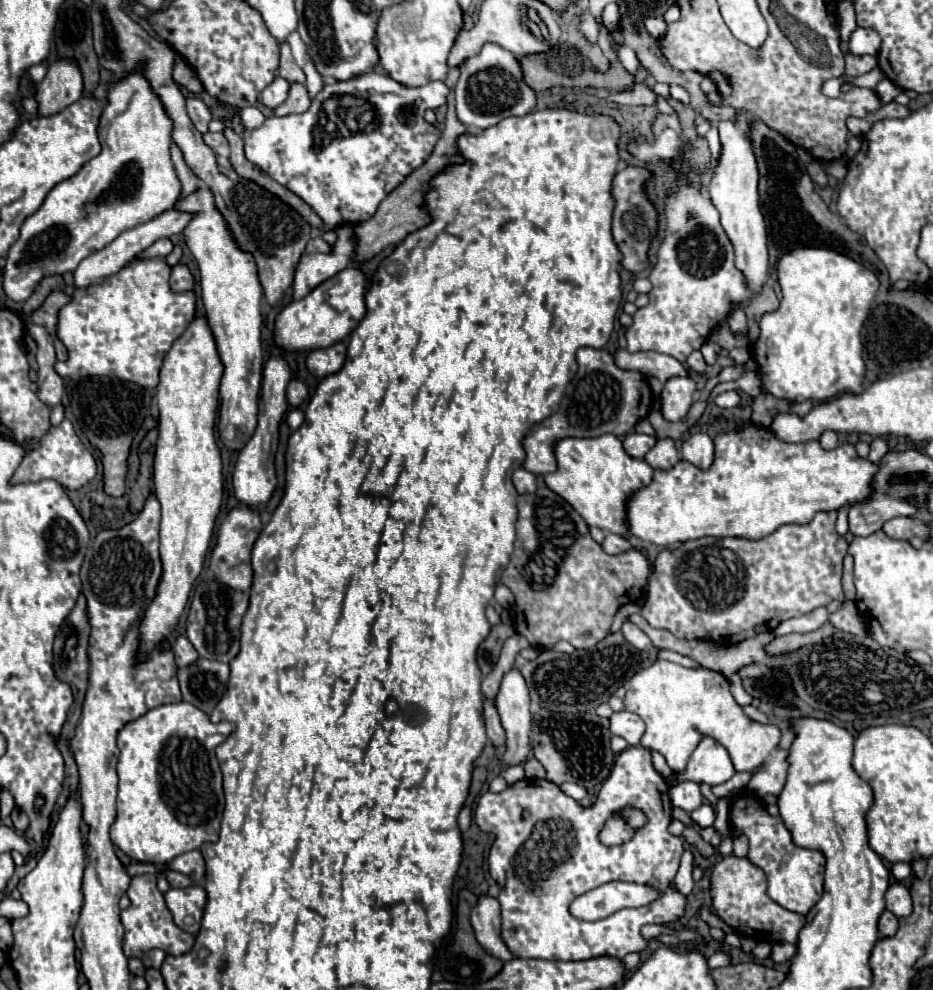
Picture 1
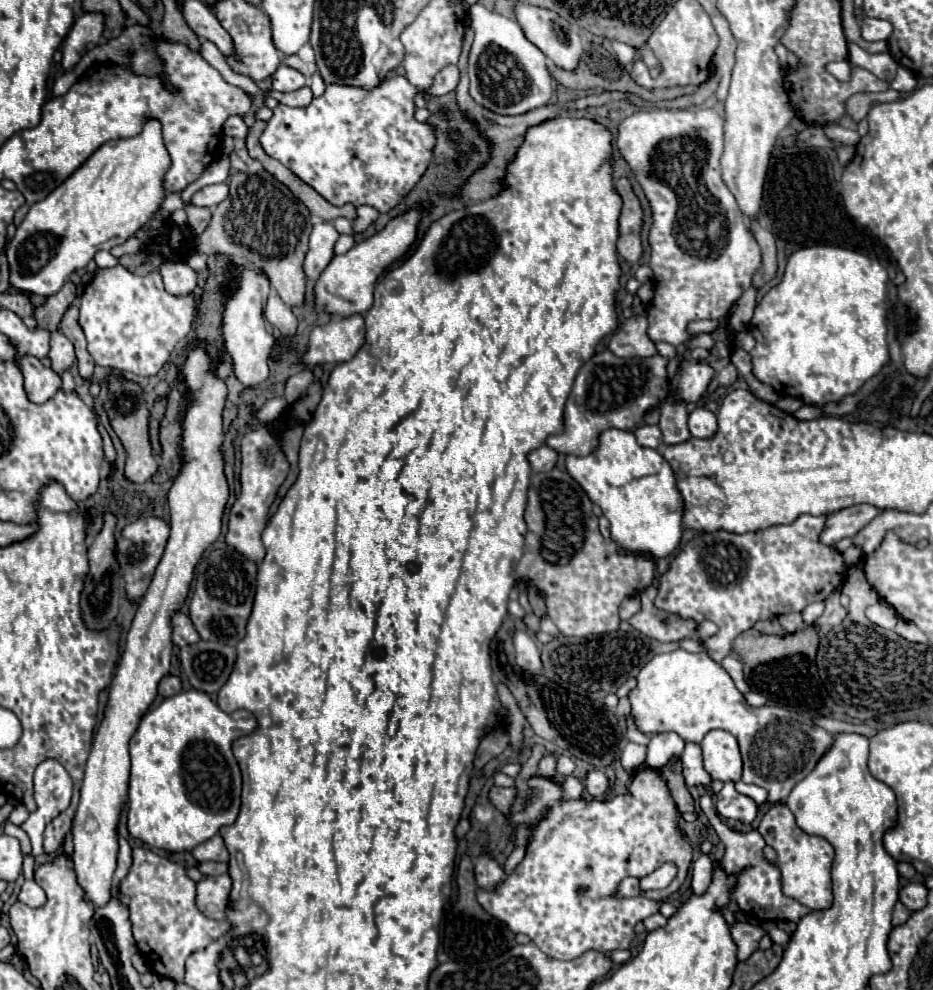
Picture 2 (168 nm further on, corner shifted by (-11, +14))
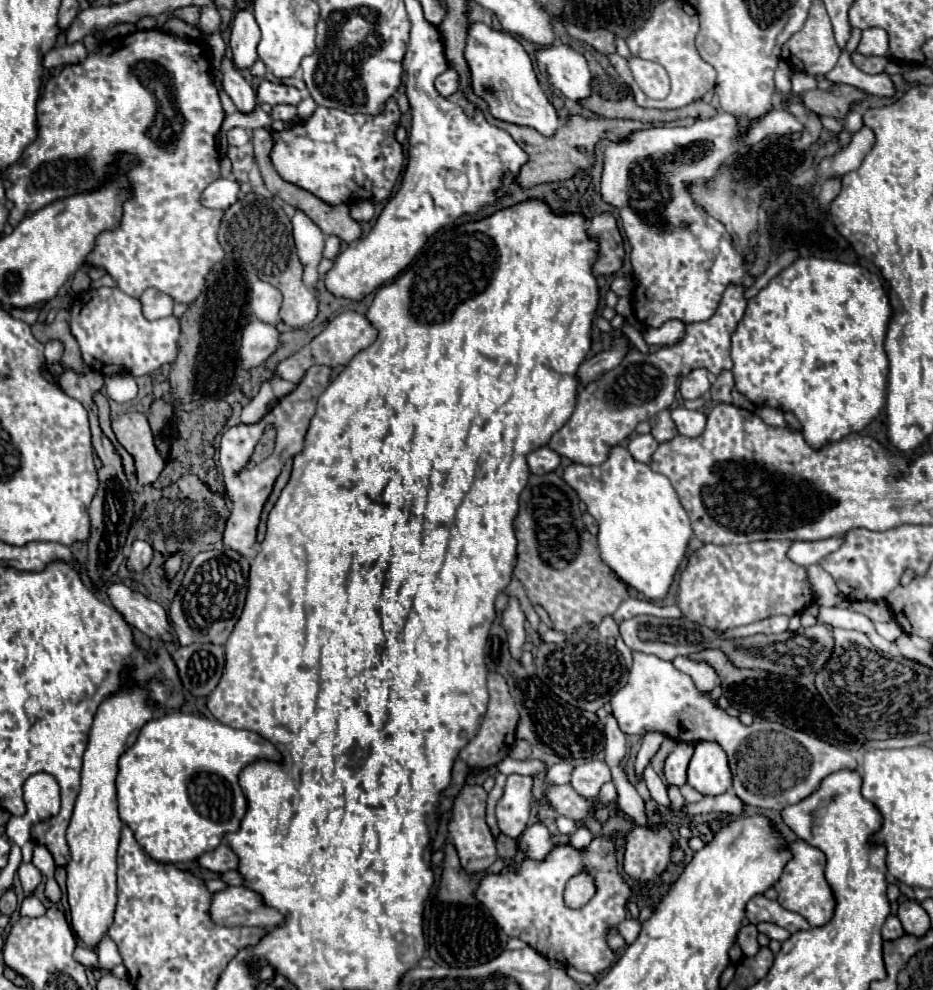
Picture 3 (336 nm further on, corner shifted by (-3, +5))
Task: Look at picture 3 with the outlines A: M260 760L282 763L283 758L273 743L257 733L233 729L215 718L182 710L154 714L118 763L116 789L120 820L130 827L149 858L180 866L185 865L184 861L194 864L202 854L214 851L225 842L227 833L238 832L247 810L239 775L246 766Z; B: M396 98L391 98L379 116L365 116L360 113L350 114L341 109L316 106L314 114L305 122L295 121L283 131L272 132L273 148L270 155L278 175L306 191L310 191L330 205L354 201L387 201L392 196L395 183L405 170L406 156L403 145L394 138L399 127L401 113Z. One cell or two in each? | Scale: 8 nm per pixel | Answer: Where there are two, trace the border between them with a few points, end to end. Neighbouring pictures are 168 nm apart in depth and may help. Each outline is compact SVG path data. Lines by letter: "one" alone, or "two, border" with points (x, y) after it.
A: one
B: one

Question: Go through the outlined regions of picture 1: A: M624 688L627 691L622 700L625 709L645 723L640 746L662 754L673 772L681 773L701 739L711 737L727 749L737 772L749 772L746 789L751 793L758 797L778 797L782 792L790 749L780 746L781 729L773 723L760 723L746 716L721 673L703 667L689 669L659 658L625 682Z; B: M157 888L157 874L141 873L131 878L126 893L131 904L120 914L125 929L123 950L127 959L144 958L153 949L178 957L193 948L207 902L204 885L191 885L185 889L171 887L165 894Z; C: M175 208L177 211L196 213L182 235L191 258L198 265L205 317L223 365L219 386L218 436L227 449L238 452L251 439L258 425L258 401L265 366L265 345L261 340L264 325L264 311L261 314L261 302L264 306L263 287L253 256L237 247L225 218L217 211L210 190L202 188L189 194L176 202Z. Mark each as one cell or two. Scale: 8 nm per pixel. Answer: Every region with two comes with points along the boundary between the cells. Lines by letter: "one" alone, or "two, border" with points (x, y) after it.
A: one
B: two, border (164, 894), (164, 902), (172, 919), (180, 927), (195, 935)
C: one

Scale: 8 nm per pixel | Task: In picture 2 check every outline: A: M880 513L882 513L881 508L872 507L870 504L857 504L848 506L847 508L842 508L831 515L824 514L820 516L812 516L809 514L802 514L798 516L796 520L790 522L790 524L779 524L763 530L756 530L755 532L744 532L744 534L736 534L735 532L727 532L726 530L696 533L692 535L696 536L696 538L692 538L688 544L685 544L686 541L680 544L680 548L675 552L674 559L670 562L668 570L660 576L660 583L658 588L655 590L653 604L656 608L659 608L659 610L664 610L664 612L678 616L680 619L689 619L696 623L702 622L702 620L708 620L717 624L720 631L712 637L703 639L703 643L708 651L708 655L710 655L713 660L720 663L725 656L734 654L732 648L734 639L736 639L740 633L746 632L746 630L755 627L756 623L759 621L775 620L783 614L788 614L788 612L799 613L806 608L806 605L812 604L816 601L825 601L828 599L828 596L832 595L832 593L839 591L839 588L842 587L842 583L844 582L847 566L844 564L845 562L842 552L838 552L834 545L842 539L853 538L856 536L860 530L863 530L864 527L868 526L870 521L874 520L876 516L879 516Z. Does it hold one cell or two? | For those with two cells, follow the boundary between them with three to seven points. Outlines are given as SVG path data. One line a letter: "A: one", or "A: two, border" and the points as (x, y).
A: two, border (828, 515), (819, 538), (824, 543), (833, 545)

